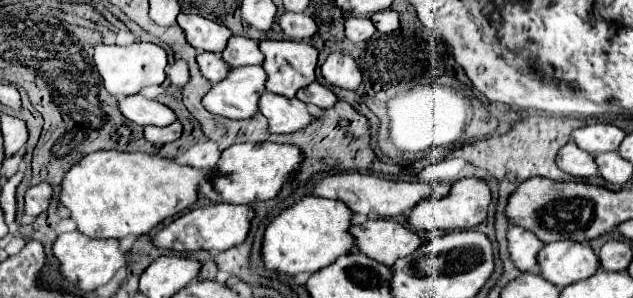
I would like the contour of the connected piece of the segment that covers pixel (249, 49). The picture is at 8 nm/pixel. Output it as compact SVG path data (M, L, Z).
M232 35L226 49L222 51L222 59L228 63L228 69L236 69L242 65L260 65L264 55L258 49L258 41Z

